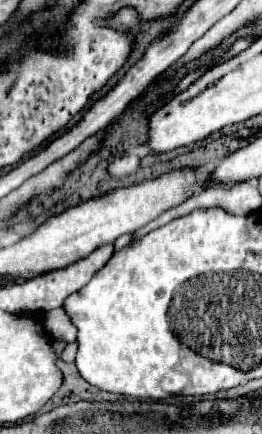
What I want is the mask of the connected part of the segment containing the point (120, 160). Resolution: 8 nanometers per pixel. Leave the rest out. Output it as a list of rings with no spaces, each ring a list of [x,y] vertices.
[[[125,155],[125,157],[117,157],[109,163],[107,171],[111,177],[127,177],[129,173],[133,173],[139,167],[139,157],[137,155]]]

